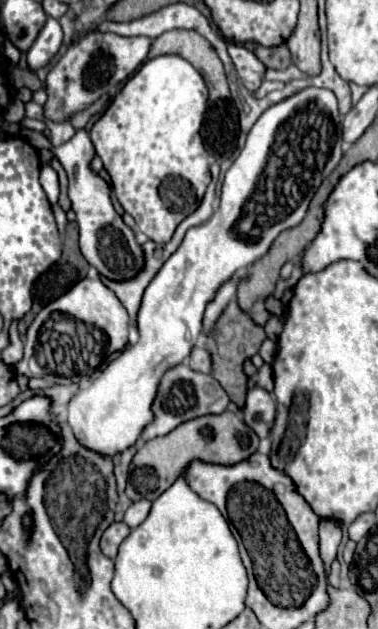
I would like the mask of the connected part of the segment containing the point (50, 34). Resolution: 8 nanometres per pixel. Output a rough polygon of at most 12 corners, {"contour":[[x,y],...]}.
{"contour":[[49,18],[27,52],[29,68],[49,64],[59,52],[63,30]]}

